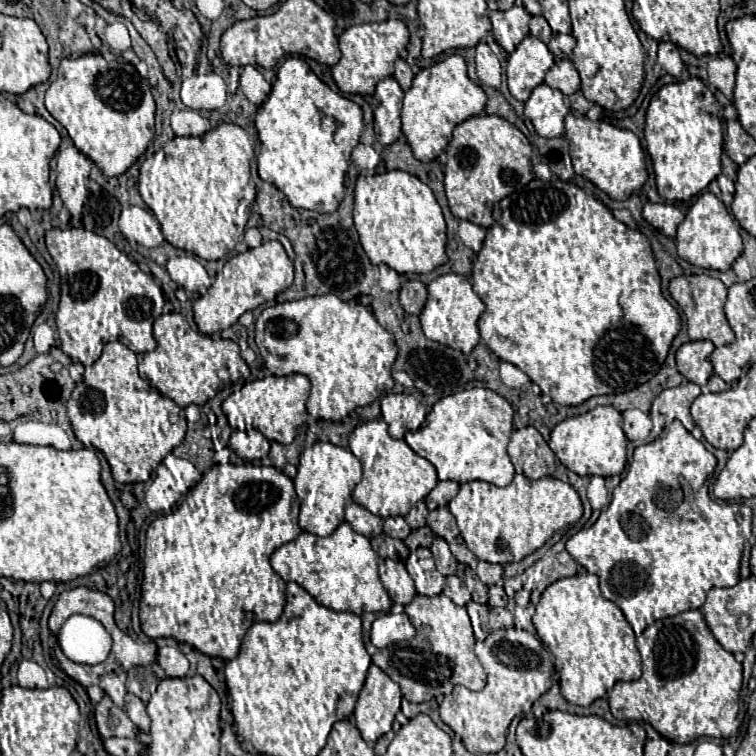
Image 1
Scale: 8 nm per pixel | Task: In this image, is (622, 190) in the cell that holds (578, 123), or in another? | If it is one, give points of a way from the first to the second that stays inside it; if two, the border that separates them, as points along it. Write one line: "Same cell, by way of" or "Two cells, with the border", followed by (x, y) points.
Same cell, by way of (590, 145), (616, 167)

